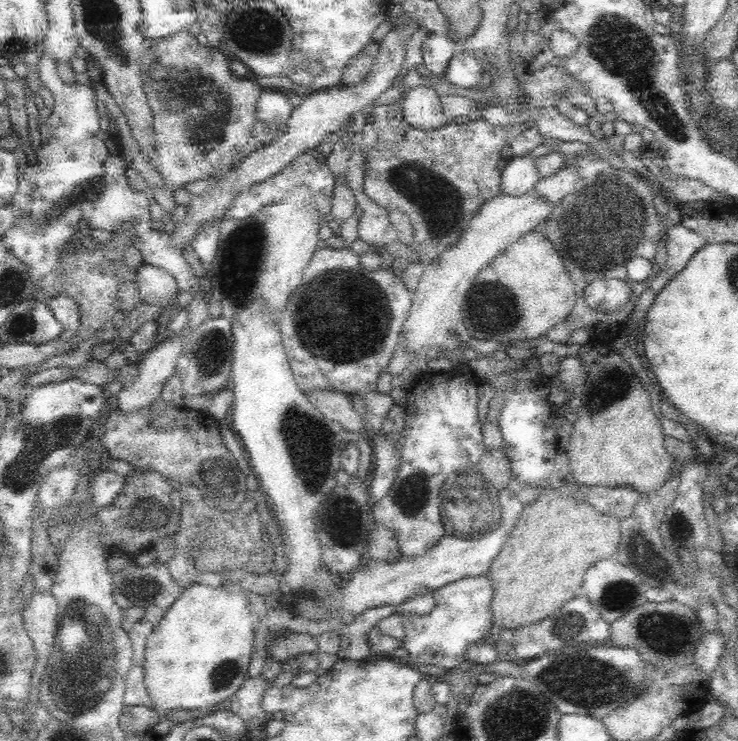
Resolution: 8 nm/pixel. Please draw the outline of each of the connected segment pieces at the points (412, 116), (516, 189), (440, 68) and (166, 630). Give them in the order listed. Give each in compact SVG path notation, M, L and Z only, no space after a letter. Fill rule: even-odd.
M427 84L404 92L401 110L404 121L412 129L426 133L428 130L439 130L453 121L444 112L440 92Z
M528 155L512 157L502 172L500 190L510 196L534 192L535 182L540 180L534 159Z
M430 35L423 42L422 54L423 61L427 70L430 70L437 79L443 81L444 74L448 70L450 58L455 53L456 40L450 37L442 37L438 35Z
M194 582L181 590L178 599L168 608L162 621L153 628L146 640L143 683L152 709L160 718L170 716L174 710L218 709L236 694L248 677L248 663L255 651L256 621L251 609L241 588L228 591L222 585L211 588Z

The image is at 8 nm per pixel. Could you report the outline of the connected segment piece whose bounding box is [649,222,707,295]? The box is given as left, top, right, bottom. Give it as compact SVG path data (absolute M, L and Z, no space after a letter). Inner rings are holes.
M681 222L677 223L676 226L666 228L665 233L668 235L665 245L668 258L657 275L650 278L649 288L655 295L688 264L695 252L707 245L702 235L685 228Z

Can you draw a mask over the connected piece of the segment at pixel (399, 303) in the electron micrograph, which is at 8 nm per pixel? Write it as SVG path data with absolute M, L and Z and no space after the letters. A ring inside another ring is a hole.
M318 248L305 266L300 286L288 297L279 314L282 344L298 389L306 396L314 390L333 390L352 396L377 390L378 380L403 342L401 328L411 309L412 293L392 268L369 270L351 248Z

